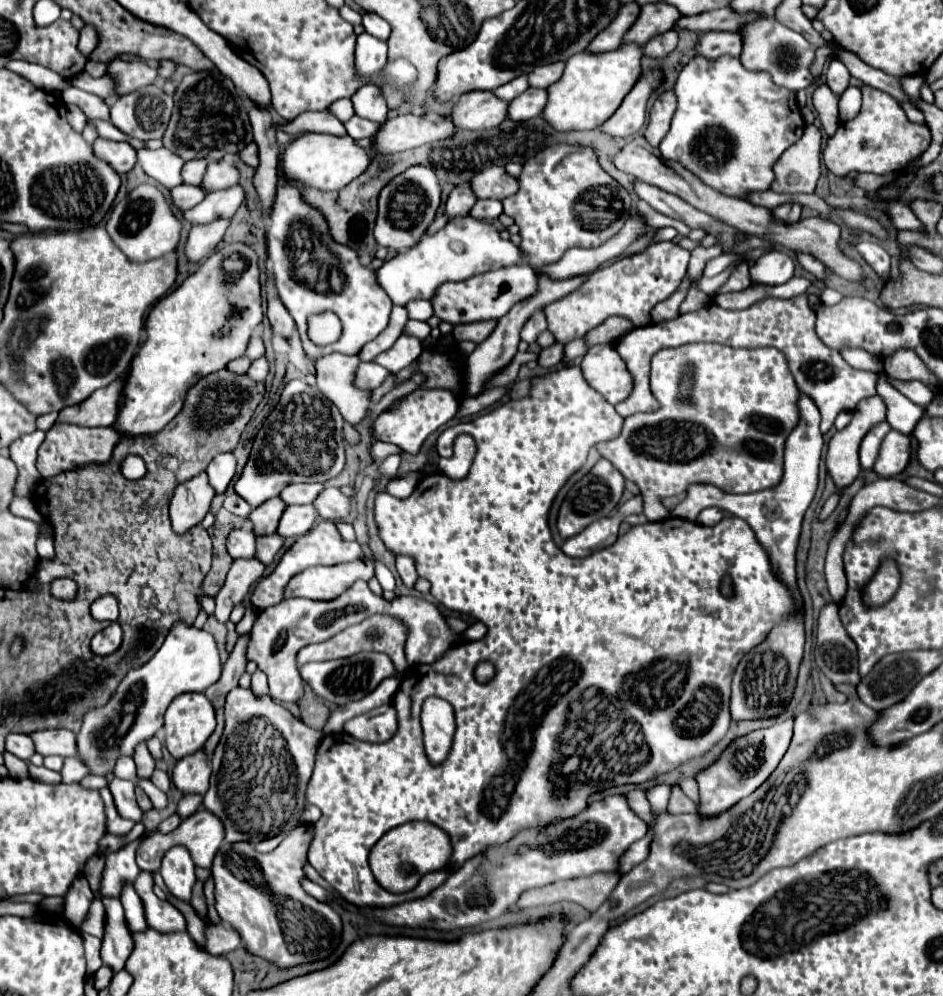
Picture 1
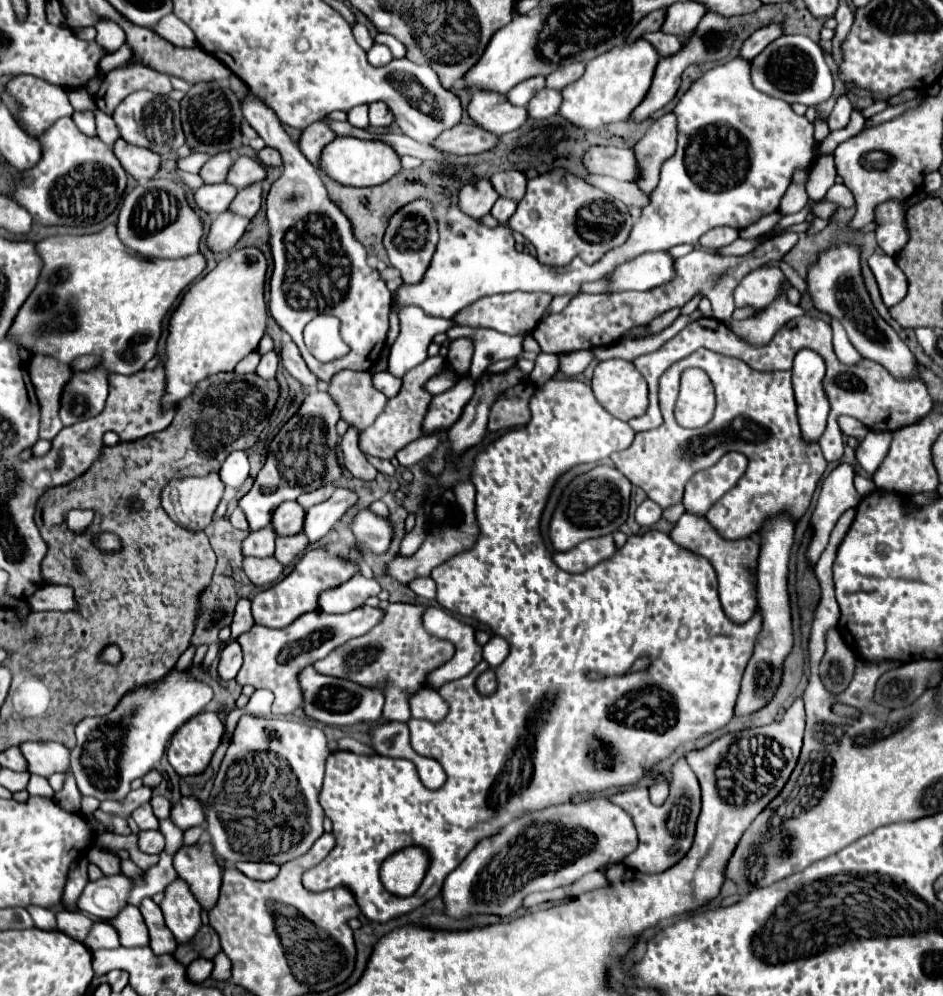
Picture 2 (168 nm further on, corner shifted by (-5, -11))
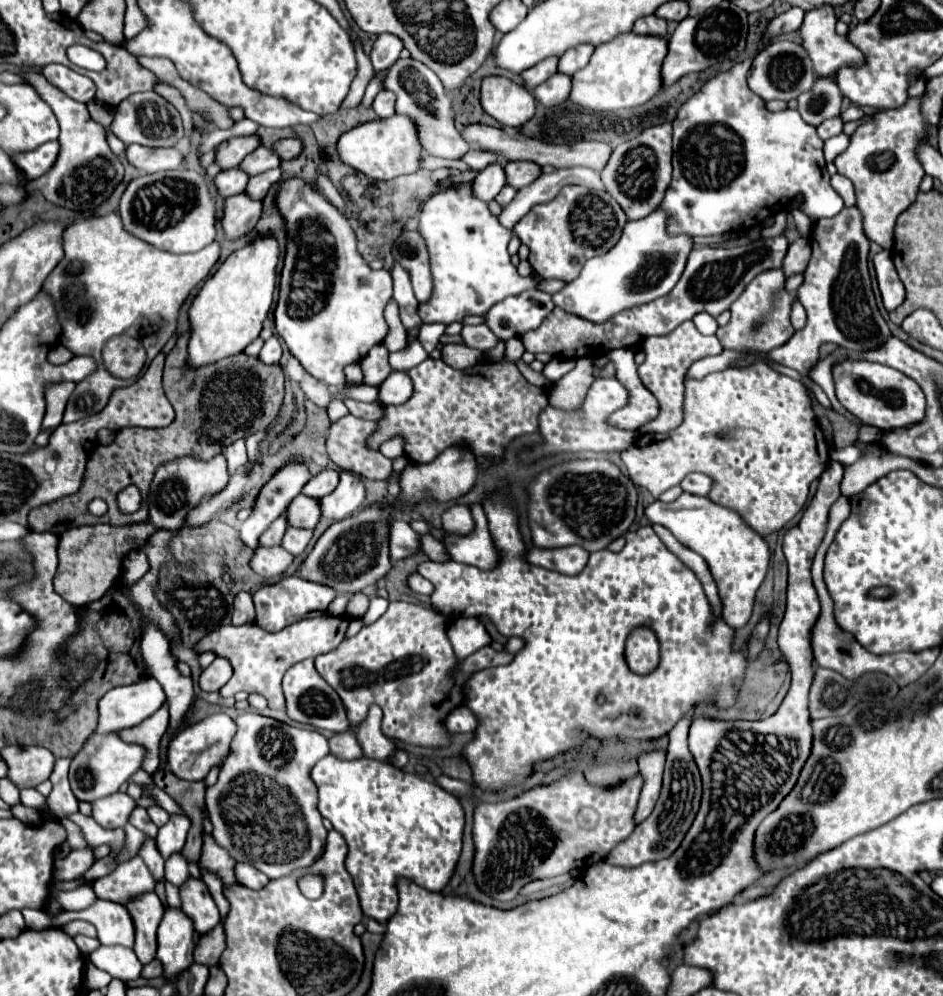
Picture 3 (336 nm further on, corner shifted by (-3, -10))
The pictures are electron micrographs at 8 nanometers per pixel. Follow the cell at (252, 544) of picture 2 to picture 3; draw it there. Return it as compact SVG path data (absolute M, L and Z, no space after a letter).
M281 515L281 517L277 517L277 519L271 523L271 527L261 535L261 545L279 545L281 539L283 539L283 535L285 535L285 531L287 531L287 517Z

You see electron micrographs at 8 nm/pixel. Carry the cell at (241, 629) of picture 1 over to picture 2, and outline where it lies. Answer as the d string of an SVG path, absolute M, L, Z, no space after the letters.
M229 642L223 652L221 652L221 658L219 658L219 676L223 680L231 680L237 676L239 668L241 668L241 662L243 662L243 652L241 652L241 646L237 642Z

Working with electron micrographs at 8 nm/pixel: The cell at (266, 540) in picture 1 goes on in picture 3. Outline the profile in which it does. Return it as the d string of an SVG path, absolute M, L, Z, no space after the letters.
M289 527L289 529L287 529L287 533L285 533L285 537L283 537L283 543L281 543L281 545L283 545L289 553L299 555L299 553L303 553L303 551L305 551L305 547L309 545L311 535L313 535L313 531L309 531L309 529Z

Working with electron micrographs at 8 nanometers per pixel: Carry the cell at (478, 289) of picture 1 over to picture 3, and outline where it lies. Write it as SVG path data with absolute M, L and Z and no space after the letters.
M529 289L521 295L505 297L485 315L489 329L503 341L511 337L523 337L527 331L537 329L541 321L553 311L549 293Z

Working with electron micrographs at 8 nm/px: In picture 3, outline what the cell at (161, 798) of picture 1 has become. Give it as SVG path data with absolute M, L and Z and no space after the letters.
M181 853L171 855L165 861L165 881L173 883L175 887L181 887L187 879L189 879L189 867L187 867L185 857Z

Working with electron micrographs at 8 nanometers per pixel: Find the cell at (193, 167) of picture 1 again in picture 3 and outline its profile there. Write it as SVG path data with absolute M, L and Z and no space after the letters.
M259 135L227 139L217 147L217 163L221 165L221 169L237 167L245 159L245 155L253 153L259 145L261 145Z

